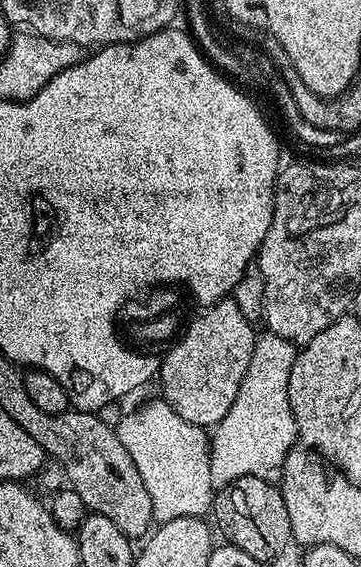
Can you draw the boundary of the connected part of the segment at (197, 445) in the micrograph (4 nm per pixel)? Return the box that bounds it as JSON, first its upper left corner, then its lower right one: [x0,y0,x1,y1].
[123,398,216,524]

